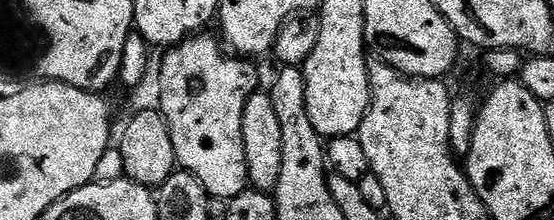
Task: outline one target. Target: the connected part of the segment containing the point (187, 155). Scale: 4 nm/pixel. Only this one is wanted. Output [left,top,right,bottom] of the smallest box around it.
[157,35,261,202]

